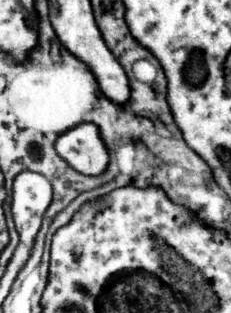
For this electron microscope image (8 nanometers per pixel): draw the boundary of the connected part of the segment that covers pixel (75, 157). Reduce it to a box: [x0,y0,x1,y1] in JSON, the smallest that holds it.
[55,124,108,176]

